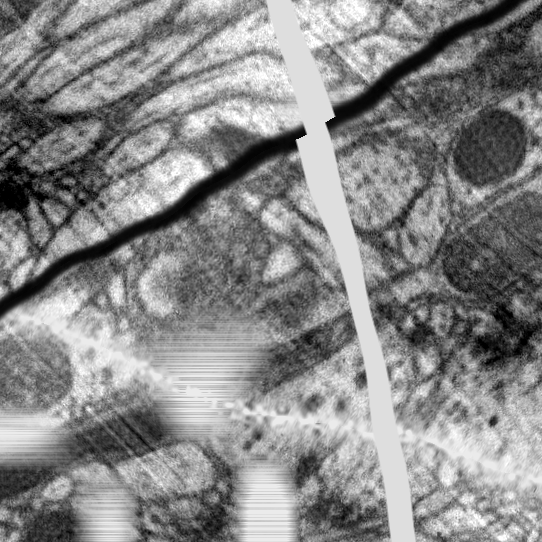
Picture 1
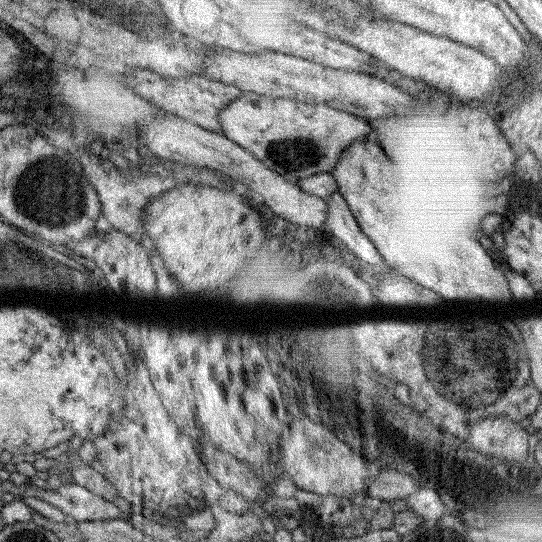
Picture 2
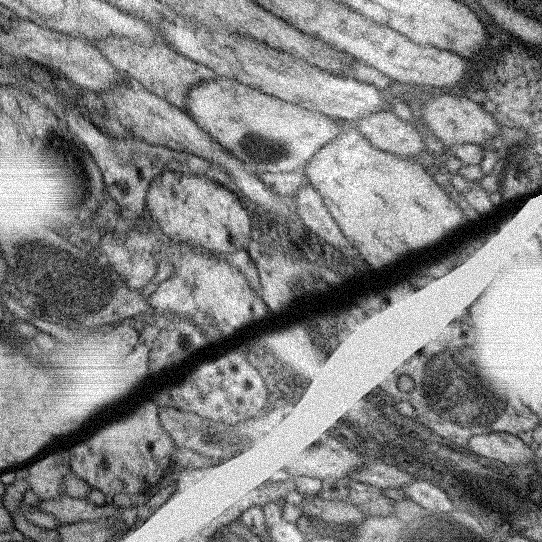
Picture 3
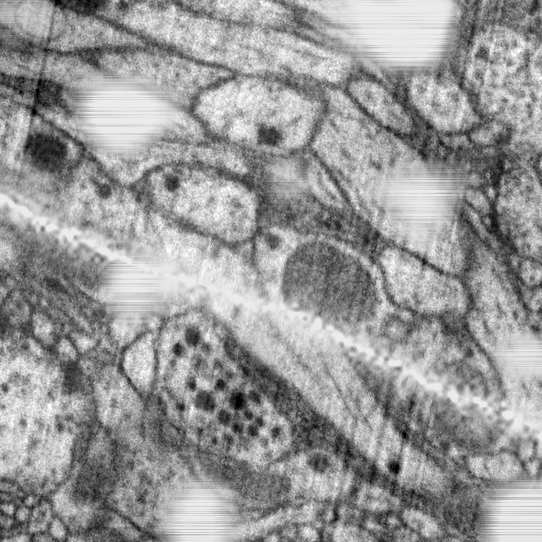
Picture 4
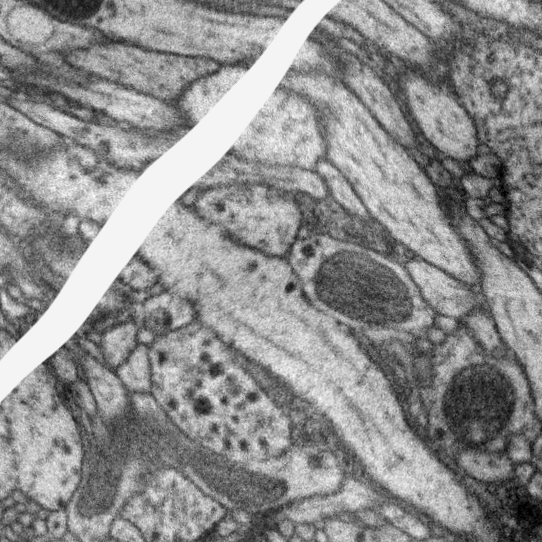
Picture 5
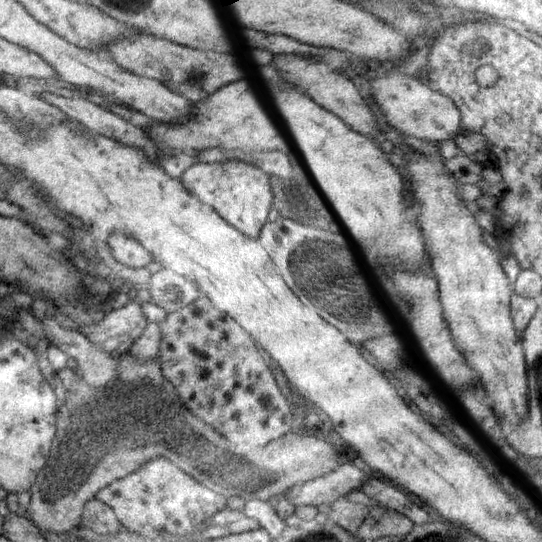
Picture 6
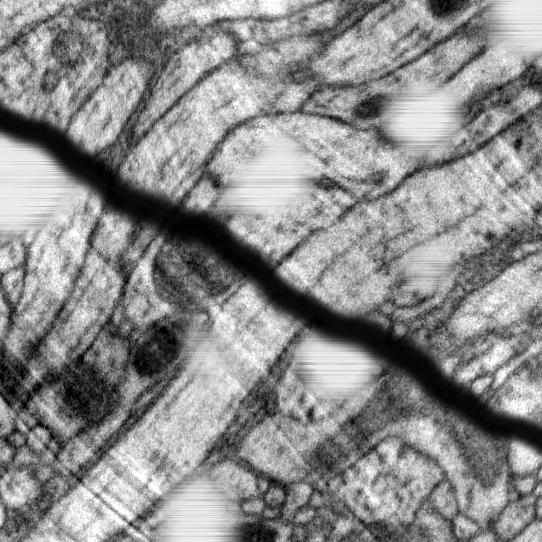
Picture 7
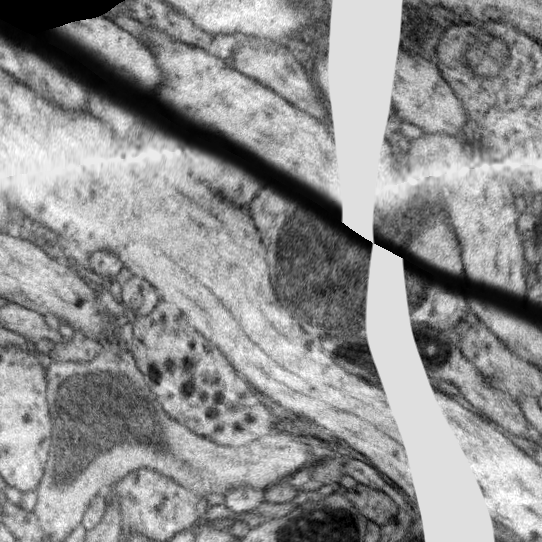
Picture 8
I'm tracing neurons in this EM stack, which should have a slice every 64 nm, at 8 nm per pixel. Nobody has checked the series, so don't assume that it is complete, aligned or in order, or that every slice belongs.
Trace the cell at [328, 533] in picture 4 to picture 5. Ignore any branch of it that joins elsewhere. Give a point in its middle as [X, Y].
[362, 541]

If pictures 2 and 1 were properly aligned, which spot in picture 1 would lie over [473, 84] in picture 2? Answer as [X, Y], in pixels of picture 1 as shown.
[90, 97]

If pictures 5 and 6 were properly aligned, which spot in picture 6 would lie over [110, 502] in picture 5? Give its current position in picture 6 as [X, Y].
[82, 482]

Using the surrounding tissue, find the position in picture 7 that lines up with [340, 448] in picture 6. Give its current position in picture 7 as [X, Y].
[225, 440]

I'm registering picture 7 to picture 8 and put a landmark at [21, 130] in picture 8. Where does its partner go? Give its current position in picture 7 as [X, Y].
[496, 168]

